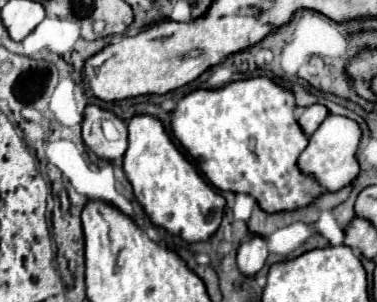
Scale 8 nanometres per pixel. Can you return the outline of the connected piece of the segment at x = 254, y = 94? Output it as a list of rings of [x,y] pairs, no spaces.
[[[249,77],[217,91],[197,89],[179,101],[171,127],[217,189],[247,193],[265,213],[297,211],[327,193],[313,175],[297,167],[297,159],[307,147],[307,135],[295,119],[293,91],[273,77]]]

